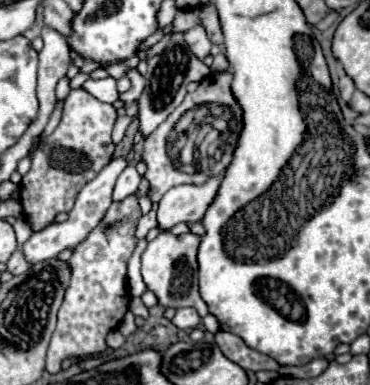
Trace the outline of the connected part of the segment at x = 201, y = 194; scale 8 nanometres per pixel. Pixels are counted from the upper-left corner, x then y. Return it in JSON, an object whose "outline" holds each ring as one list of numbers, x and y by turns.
{"outline":[[210,178,202,186,174,186,164,194,158,206,158,226,162,230,170,230,178,222,194,224,200,222,208,210,208,206,214,202,220,188,220,178]]}

